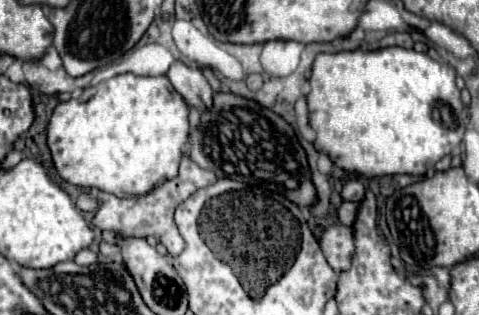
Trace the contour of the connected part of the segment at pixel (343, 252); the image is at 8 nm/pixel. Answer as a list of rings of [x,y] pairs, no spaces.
[[[342,224],[328,226],[320,238],[320,246],[332,268],[336,270],[350,268],[350,258],[354,254],[352,228],[342,226]]]

